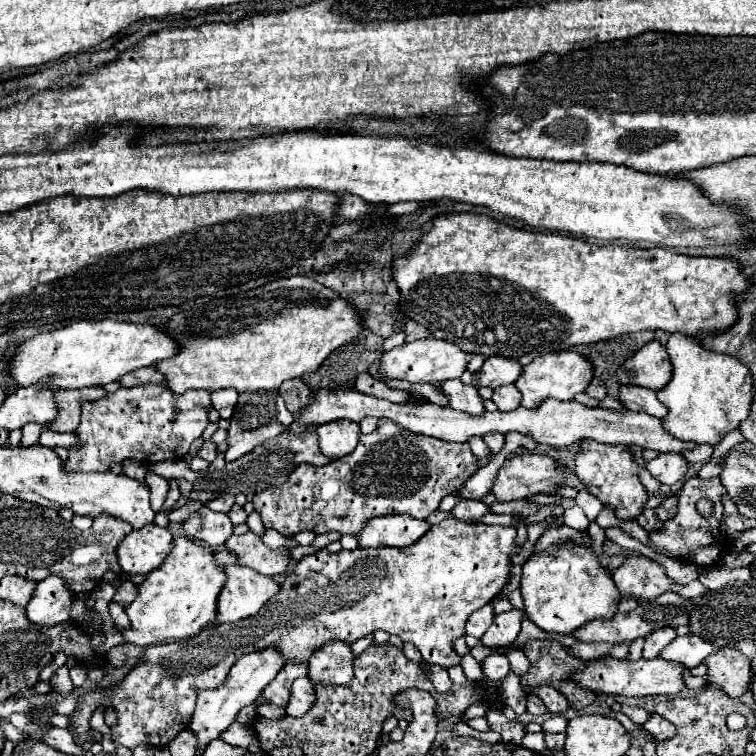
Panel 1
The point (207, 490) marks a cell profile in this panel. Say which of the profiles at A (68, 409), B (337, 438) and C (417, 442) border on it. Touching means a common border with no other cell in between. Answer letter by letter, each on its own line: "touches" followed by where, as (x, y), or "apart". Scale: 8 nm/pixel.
A: apart
B: touches (319, 446)
C: touches (290, 473)

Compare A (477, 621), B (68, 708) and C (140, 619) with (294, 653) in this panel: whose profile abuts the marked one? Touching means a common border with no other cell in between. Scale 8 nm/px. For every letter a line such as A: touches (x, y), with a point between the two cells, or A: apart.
A: touches (473, 612)
B: touches (76, 705)
C: touches (174, 641)

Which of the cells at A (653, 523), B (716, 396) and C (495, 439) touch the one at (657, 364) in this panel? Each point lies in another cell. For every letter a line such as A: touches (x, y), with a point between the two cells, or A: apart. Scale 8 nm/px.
A: apart
B: touches (671, 368)
C: apart

